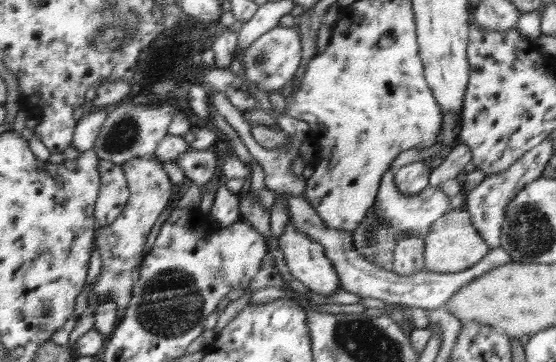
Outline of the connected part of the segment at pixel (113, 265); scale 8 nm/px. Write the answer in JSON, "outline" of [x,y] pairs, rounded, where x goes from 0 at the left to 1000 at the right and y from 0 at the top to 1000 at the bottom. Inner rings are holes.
{"outline":[[[263,434],[234,442],[219,453],[230,522],[232,552],[223,583],[198,619],[180,630],[180,655],[171,655],[171,671],[183,718],[183,738],[165,807],[176,818],[180,837],[201,831],[212,854],[210,898],[223,876],[236,820],[241,815],[243,776],[255,749],[255,688],[263,655],[288,588],[299,577],[302,550],[309,544],[309,503],[293,456]]]}

